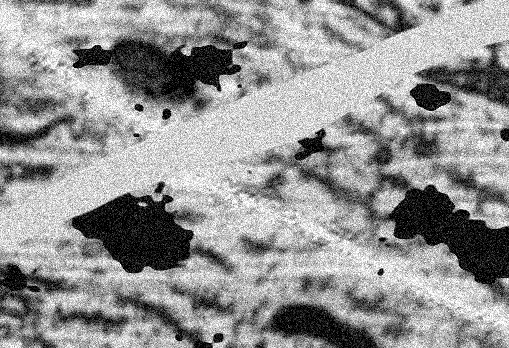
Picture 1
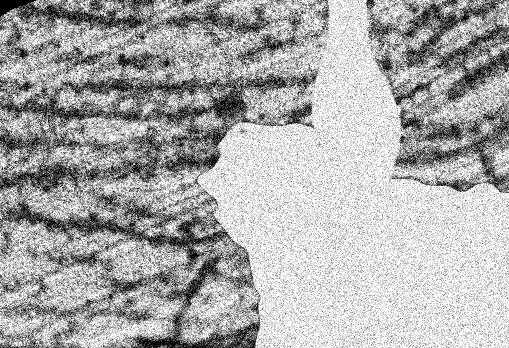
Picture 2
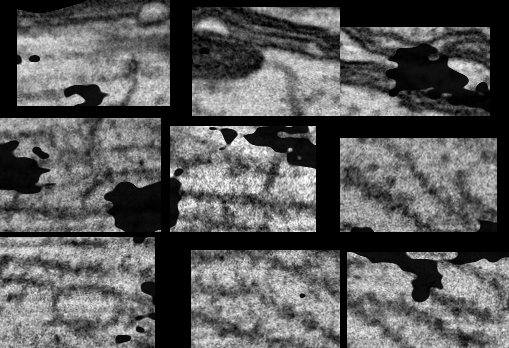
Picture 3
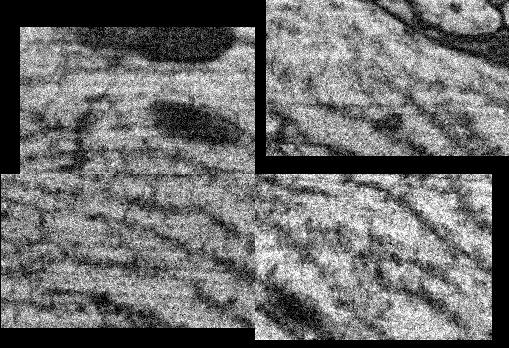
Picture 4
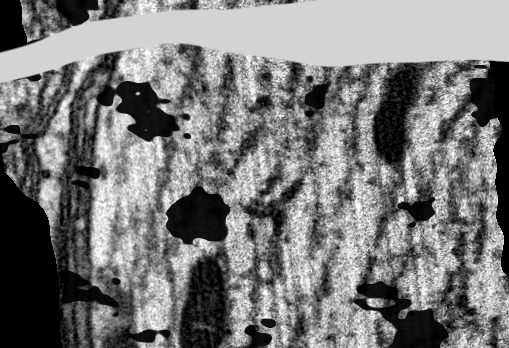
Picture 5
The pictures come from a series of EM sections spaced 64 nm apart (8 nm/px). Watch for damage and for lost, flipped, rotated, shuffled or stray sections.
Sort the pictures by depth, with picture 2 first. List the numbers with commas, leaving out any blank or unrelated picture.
2, 3, 4, 1, 5

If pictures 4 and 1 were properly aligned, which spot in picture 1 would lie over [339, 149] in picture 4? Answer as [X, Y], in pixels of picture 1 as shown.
[339, 187]

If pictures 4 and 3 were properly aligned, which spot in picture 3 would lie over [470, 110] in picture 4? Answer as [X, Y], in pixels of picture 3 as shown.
[461, 169]

